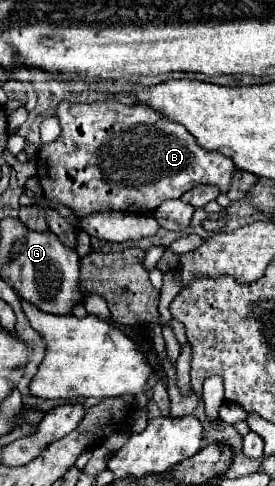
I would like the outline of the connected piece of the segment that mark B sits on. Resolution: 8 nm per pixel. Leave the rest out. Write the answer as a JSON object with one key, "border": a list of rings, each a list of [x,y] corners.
{"border":[[[64,101],[56,107],[56,117],[60,119],[62,135],[38,151],[38,179],[48,199],[62,203],[78,217],[108,211],[150,213],[166,199],[180,199],[186,191],[200,183],[216,185],[224,195],[230,191],[230,183],[236,173],[234,161],[218,151],[202,149],[184,125],[162,117],[148,105],[124,105],[120,101]]]}

